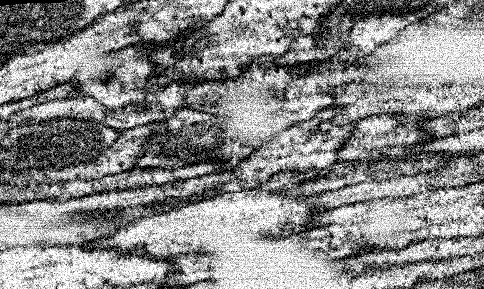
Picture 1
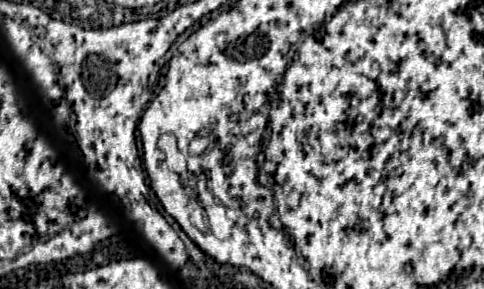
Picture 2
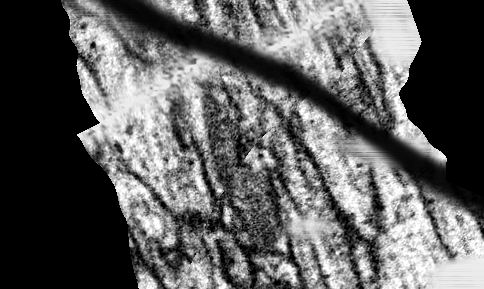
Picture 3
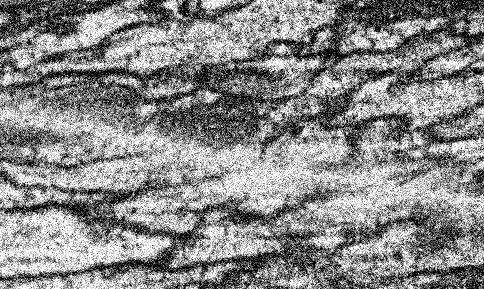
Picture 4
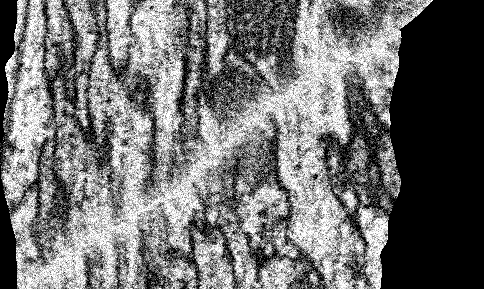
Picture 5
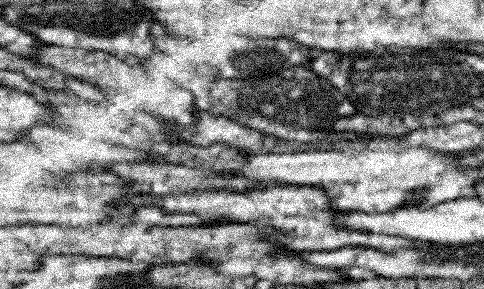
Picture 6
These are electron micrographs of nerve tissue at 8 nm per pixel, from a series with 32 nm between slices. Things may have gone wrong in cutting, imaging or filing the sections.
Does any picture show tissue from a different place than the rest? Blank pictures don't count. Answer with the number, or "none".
2

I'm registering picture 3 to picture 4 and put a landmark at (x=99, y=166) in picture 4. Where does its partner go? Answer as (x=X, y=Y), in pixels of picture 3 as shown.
(x=330, y=277)

